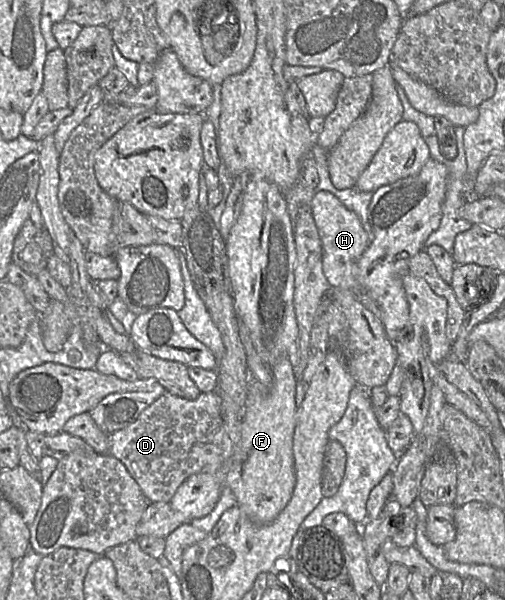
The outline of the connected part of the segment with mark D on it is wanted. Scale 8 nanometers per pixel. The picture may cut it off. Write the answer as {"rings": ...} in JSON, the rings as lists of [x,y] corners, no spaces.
{"rings":[[[167,391],[161,397],[159,397],[154,403],[152,403],[148,408],[146,408],[132,424],[109,435],[108,454],[116,457],[126,466],[130,475],[138,483],[143,495],[149,502],[170,503],[179,486],[187,478],[189,478],[191,475],[202,472],[216,473],[225,465],[234,449],[235,445],[233,444],[232,440],[230,439],[225,429],[224,419],[221,412],[221,399],[217,392],[207,392],[207,393],[203,392],[198,396],[197,399],[188,400],[182,397],[172,395],[170,392]]]}

